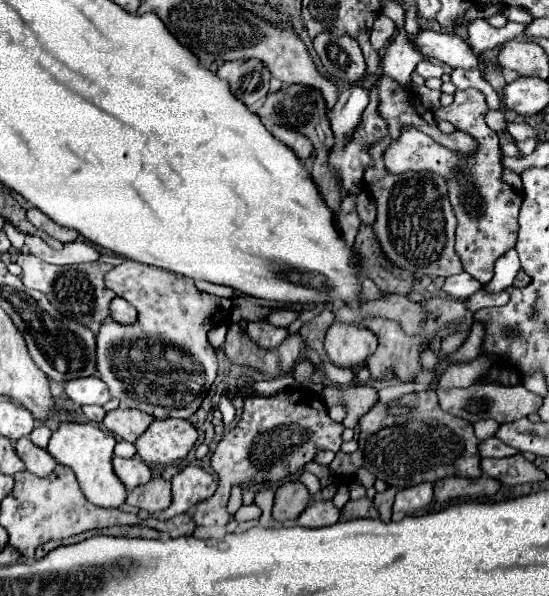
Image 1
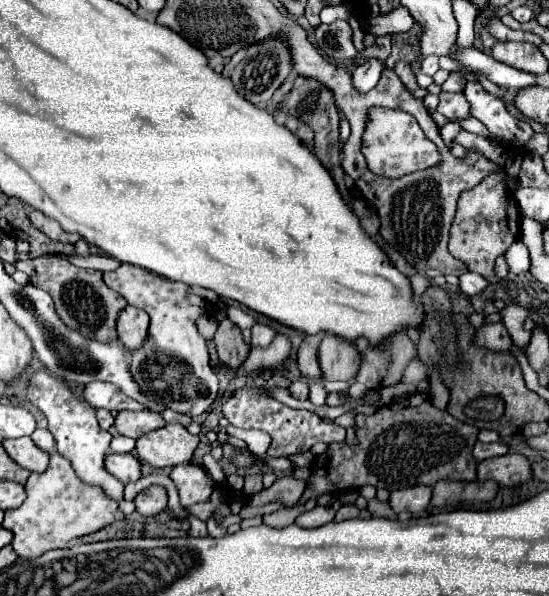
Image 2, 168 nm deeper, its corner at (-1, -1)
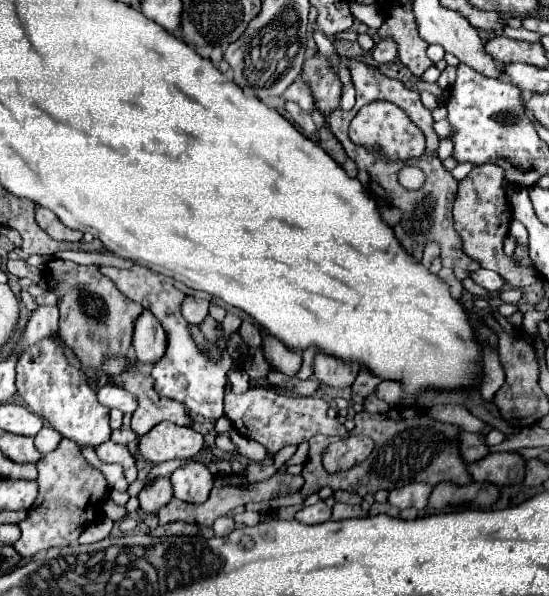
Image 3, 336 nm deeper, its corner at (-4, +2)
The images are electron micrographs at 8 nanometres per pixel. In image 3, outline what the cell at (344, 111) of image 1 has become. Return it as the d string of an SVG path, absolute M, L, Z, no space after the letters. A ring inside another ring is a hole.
M382 37L374 45L374 49L370 53L372 53L374 61L378 61L378 63L390 63L390 61L398 59L398 45L396 45L396 41L392 37Z

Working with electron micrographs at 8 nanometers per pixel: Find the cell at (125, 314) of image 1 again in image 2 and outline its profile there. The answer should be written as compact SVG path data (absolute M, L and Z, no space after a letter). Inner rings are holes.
M125 306L121 310L117 318L117 332L127 350L135 350L143 344L147 336L147 326L149 326L149 316L143 310L135 306Z

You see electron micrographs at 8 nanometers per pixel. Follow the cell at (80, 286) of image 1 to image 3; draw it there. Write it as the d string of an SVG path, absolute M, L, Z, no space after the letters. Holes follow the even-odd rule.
M54 259L48 263L48 271L52 277L56 277L56 293L60 293L58 337L74 351L84 369L104 365L108 357L126 357L132 353L128 349L132 347L134 321L144 311L142 305L122 295L118 287L94 265L78 265L72 261Z

